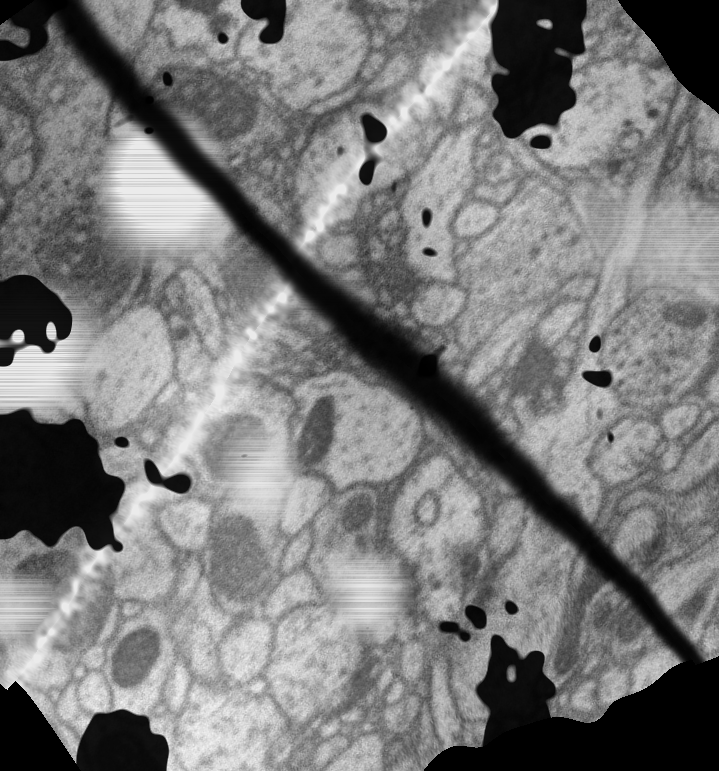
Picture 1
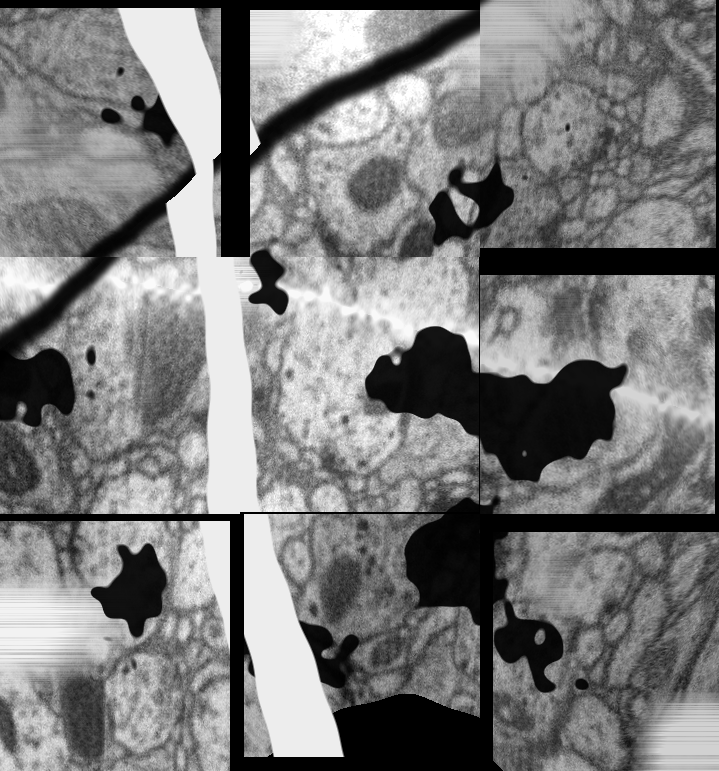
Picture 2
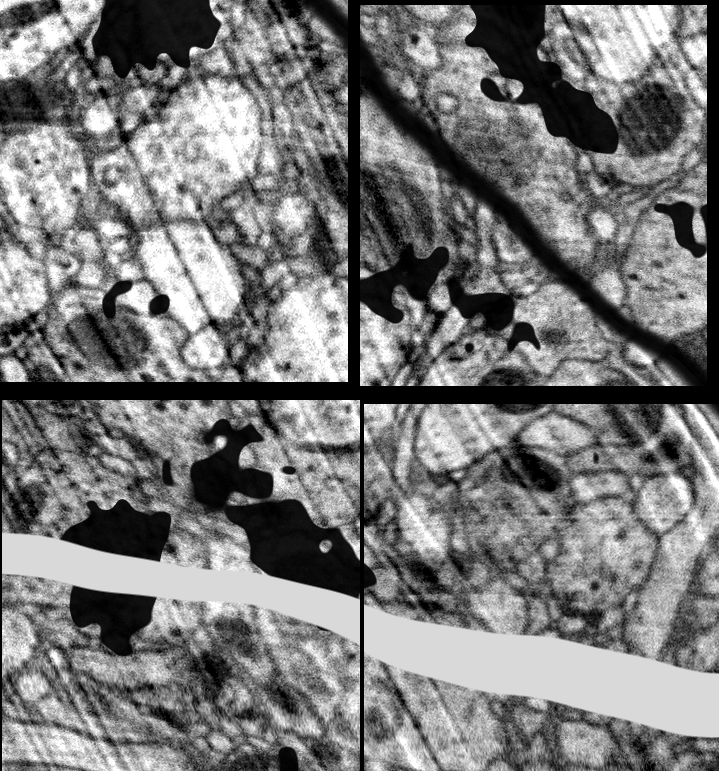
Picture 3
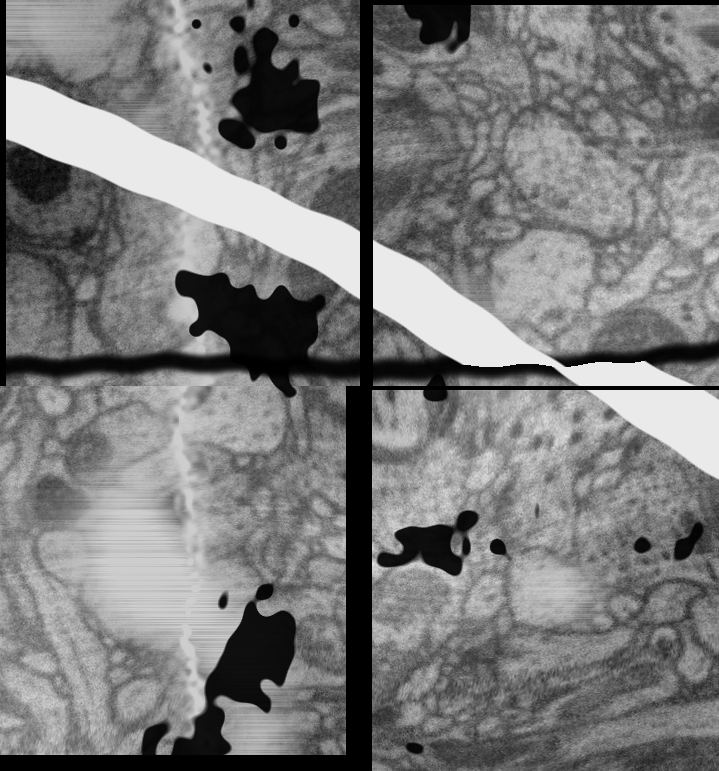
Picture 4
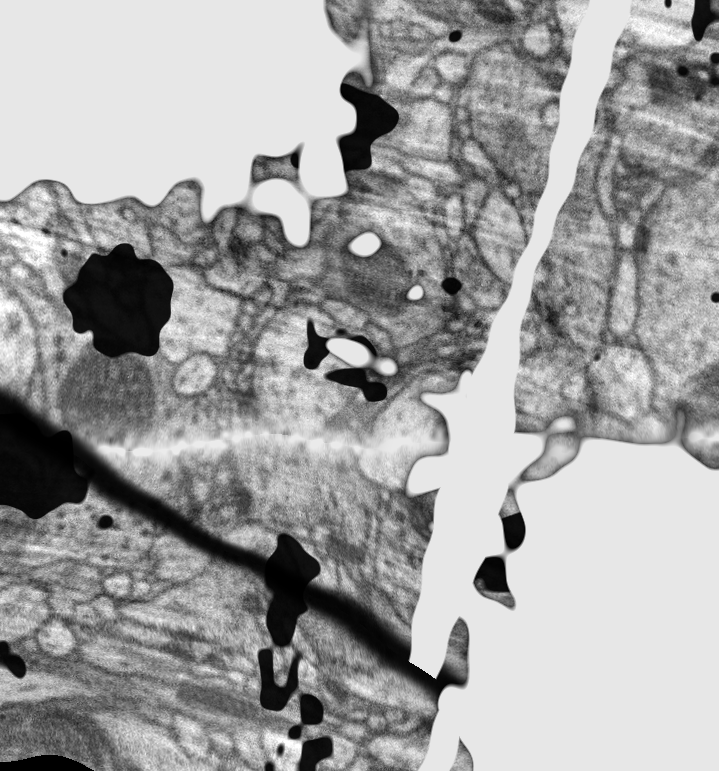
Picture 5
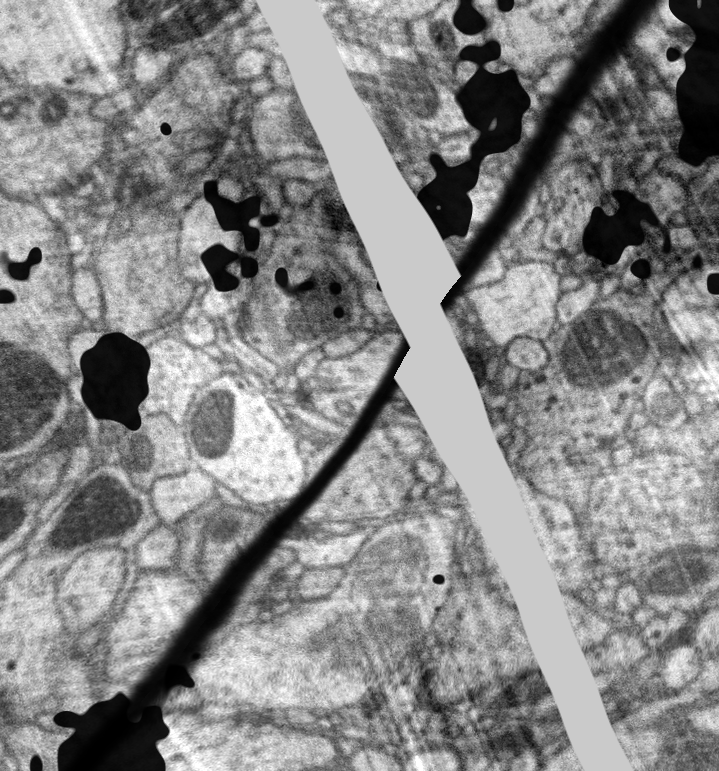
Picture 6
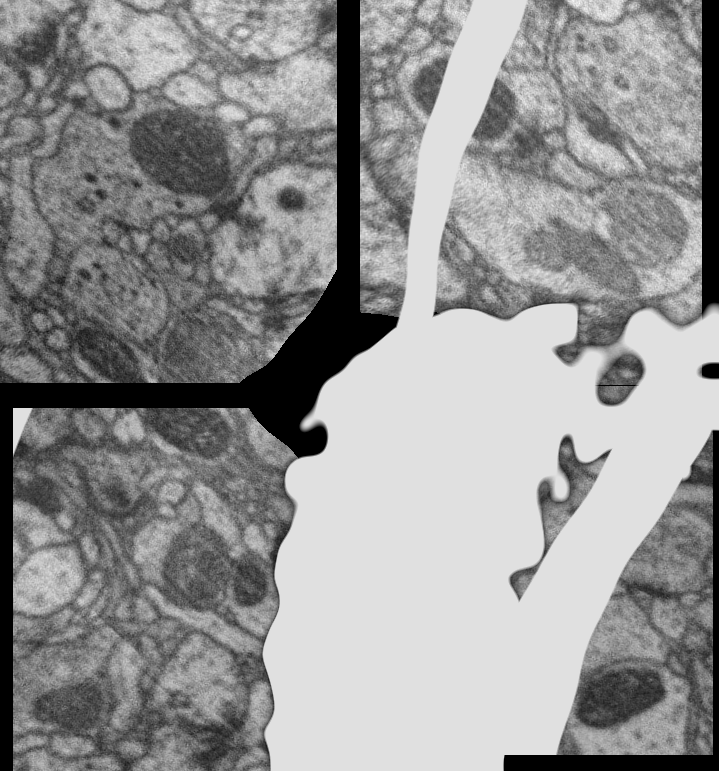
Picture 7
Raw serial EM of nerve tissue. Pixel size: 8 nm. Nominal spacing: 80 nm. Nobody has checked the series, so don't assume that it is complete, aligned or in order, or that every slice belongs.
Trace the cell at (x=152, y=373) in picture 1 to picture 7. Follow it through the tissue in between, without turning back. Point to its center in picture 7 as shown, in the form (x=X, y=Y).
(x=45, y=582)

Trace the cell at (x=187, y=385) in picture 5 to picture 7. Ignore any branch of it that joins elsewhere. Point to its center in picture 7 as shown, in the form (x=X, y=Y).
(x=111, y=90)

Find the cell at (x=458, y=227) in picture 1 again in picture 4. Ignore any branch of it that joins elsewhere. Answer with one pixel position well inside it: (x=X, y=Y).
(x=637, y=285)

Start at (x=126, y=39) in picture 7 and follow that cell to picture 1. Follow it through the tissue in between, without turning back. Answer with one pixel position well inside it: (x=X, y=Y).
(x=436, y=192)

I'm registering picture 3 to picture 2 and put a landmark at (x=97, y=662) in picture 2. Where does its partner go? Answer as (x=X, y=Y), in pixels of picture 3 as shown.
(x=83, y=116)

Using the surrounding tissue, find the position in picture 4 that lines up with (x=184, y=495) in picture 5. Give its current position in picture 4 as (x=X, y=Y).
(x=505, y=507)

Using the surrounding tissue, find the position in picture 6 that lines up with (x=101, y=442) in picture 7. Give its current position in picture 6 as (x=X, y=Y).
(x=144, y=107)

